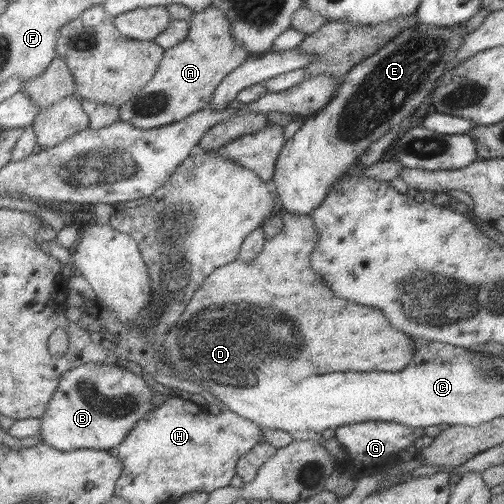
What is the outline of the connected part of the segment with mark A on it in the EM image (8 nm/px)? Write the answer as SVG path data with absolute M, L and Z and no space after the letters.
M212 5L207 6L205 10L195 13L188 22L189 32L187 32L185 39L178 42L173 48L163 52L157 71L155 71L151 80L130 102L123 103L118 107L119 121L129 122L137 129L153 129L178 122L178 120L189 116L189 114L207 107L215 87L222 81L222 78L237 69L237 66L248 58L249 55L245 52L244 46L241 46L229 36L230 23L221 13L221 10L217 10Z

